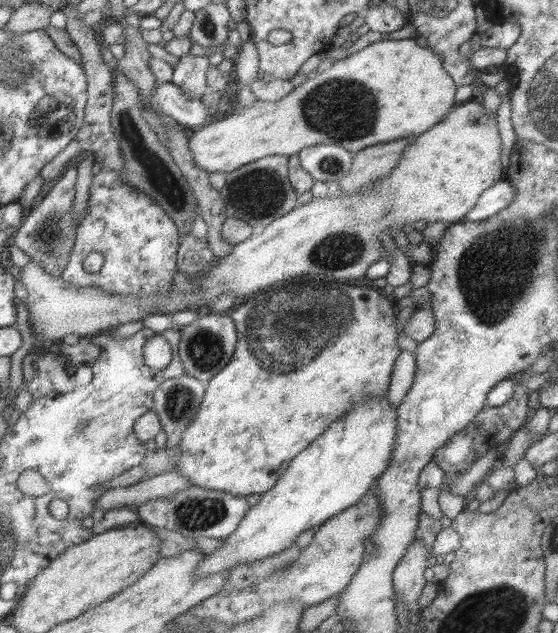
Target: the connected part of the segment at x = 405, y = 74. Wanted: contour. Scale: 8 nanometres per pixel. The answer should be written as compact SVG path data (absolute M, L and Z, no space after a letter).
M375 37L369 45L349 56L335 61L332 66L305 80L279 101L265 102L255 99L251 107L236 102L222 118L215 118L196 129L188 138L187 149L193 163L210 172L229 174L236 168L269 155L291 156L299 150L316 144L343 147L350 153L358 153L366 146L391 140L391 138L415 138L427 128L437 124L452 107L455 100L455 84L442 68L442 61L430 47L418 46L414 38L379 40Z

